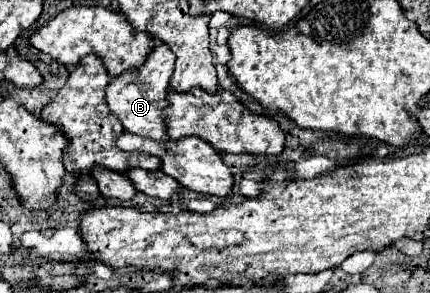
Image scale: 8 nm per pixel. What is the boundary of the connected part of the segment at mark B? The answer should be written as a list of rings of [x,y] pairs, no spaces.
[[[159,45],[137,71],[123,73],[107,85],[109,109],[113,115],[117,115],[125,131],[131,131],[135,135],[141,135],[153,141],[163,141],[167,137],[163,111],[169,105],[167,93],[169,93],[169,79],[173,75],[173,65],[175,65],[173,51],[167,45]]]

